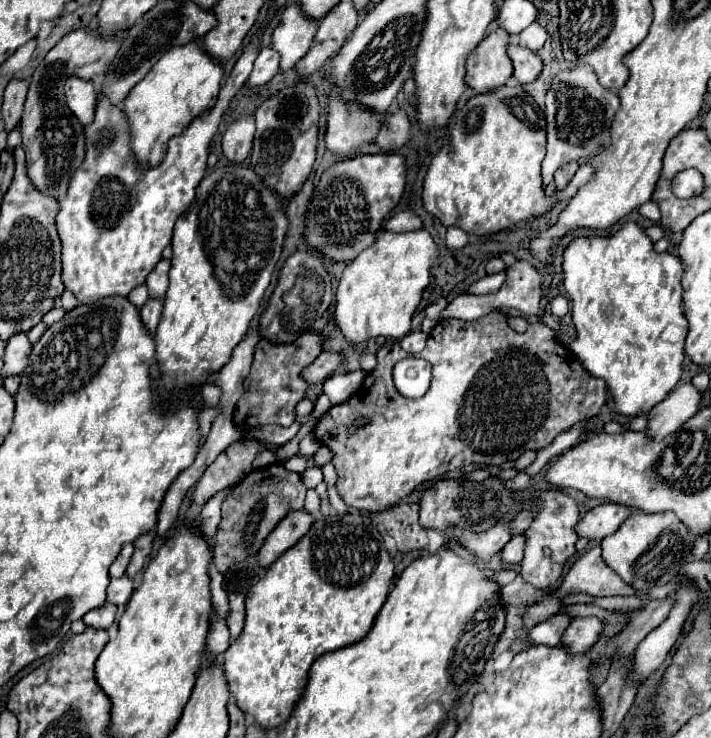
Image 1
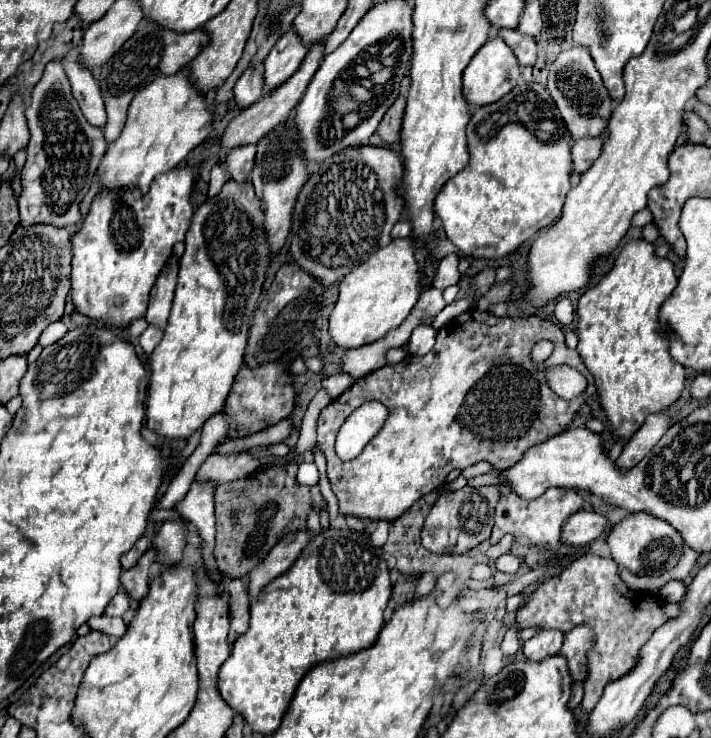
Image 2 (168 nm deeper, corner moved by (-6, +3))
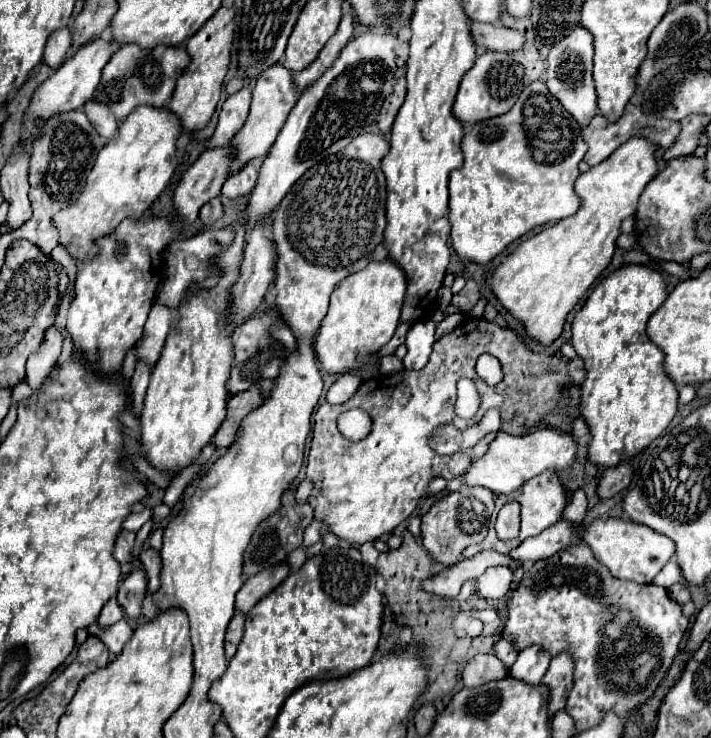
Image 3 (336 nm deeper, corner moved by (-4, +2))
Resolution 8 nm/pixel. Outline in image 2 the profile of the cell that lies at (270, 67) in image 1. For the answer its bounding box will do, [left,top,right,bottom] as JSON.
[233,64,263,108]

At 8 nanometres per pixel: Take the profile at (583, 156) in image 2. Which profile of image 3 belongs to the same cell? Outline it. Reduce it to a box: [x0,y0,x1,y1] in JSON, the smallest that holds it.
[583,103,681,165]

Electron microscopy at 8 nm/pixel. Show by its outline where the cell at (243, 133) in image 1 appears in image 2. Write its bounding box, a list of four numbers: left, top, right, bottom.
[227,144,257,182]

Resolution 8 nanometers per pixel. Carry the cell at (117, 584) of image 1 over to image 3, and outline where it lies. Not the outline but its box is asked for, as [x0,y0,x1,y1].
[99,599,123,627]

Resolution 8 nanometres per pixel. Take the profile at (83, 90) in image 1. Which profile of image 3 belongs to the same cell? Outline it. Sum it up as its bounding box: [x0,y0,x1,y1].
[85,101,119,141]

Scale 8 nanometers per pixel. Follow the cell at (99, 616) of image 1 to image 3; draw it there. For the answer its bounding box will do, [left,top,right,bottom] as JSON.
[89,619,133,659]

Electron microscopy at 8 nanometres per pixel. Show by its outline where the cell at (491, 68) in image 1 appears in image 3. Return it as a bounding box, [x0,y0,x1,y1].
[453,51,523,125]

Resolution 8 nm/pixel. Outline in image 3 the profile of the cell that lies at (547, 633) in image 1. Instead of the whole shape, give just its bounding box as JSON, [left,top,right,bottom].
[509,647,551,685]

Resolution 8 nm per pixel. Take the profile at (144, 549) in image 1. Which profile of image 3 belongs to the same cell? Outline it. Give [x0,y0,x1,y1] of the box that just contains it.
[117,567,147,619]

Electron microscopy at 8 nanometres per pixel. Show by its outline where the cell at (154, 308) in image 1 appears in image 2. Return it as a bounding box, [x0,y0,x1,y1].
[139,326,163,354]

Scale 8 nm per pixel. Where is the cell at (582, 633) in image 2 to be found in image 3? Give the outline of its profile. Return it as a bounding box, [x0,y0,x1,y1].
[541,653,573,717]

